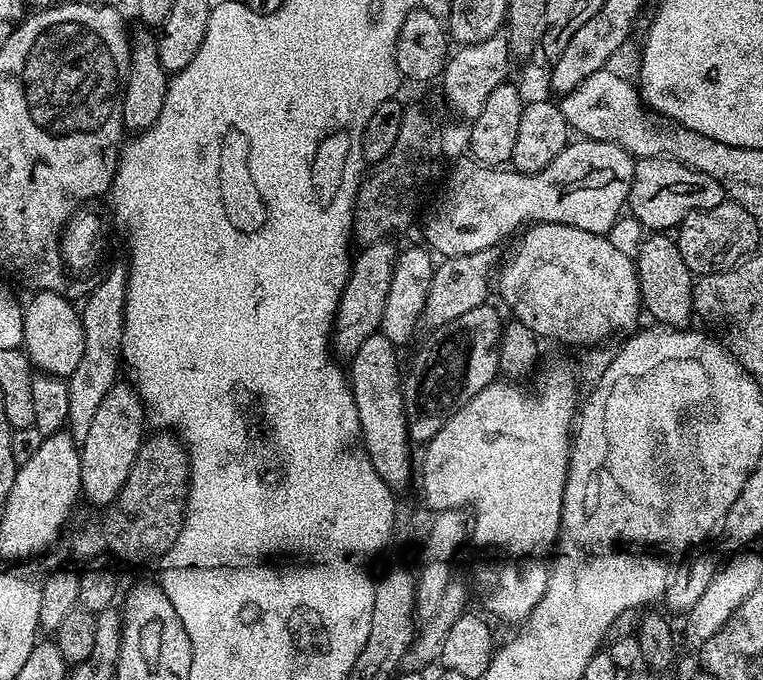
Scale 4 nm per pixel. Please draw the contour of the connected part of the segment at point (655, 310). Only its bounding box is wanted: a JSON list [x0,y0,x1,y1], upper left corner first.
[634,234,694,326]

